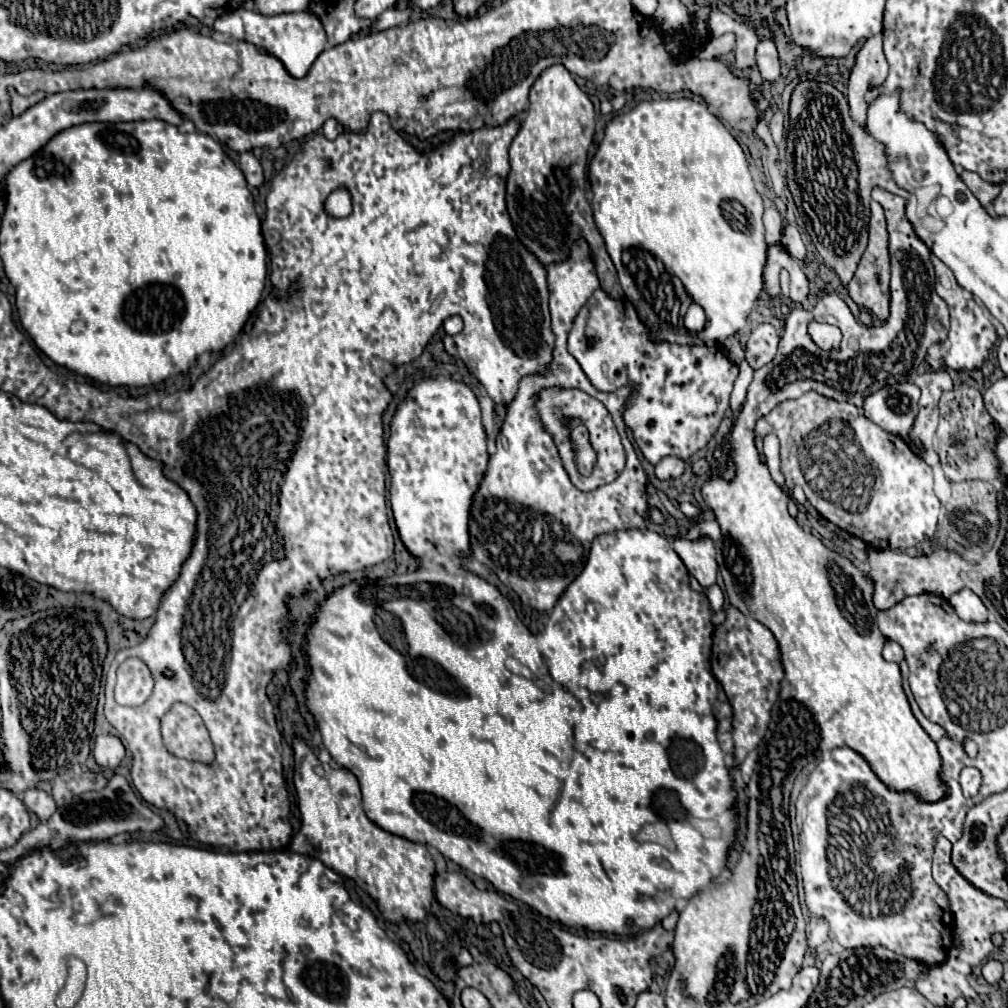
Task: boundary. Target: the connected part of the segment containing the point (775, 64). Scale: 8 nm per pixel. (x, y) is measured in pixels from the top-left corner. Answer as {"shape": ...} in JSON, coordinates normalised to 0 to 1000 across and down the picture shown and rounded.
{"shape":[[[764,37],[754,39],[750,47],[750,64],[756,72],[756,78],[768,82],[774,76],[774,59],[772,59],[770,43]]]}

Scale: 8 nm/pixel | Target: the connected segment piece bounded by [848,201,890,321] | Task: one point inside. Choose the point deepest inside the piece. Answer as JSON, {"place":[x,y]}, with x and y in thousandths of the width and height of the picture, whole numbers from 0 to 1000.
{"place":[862,286]}

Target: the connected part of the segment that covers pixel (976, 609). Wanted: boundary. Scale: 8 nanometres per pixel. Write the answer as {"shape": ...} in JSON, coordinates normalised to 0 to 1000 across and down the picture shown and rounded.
{"shape":[[[954,584],[952,588],[944,590],[942,600],[946,602],[946,606],[950,608],[952,614],[956,616],[964,616],[964,618],[976,618],[980,614],[980,606],[976,602],[976,598],[972,596],[972,592],[968,588],[964,588],[962,584]]]}

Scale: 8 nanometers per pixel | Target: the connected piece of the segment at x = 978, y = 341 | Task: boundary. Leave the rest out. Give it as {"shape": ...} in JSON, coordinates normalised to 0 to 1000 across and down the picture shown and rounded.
{"shape":[[[923,251],[923,257],[927,261],[927,269],[929,269],[929,291],[938,299],[940,307],[942,307],[942,326],[940,326],[940,334],[938,338],[925,342],[919,350],[919,360],[925,368],[931,366],[946,366],[946,368],[966,368],[972,366],[974,360],[978,358],[982,346],[986,344],[990,332],[988,332],[988,324],[984,322],[984,314],[982,311],[958,289],[954,287],[944,269]]]}

